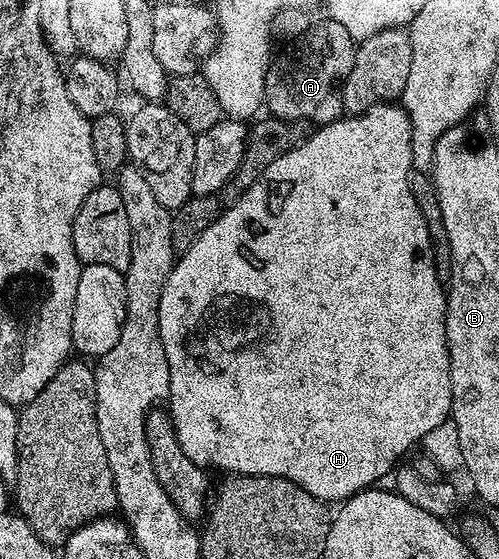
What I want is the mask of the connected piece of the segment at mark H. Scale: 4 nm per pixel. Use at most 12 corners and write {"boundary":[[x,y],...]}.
{"boundary":[[411,122],[161,289],[185,457],[328,505],[451,414]]}

